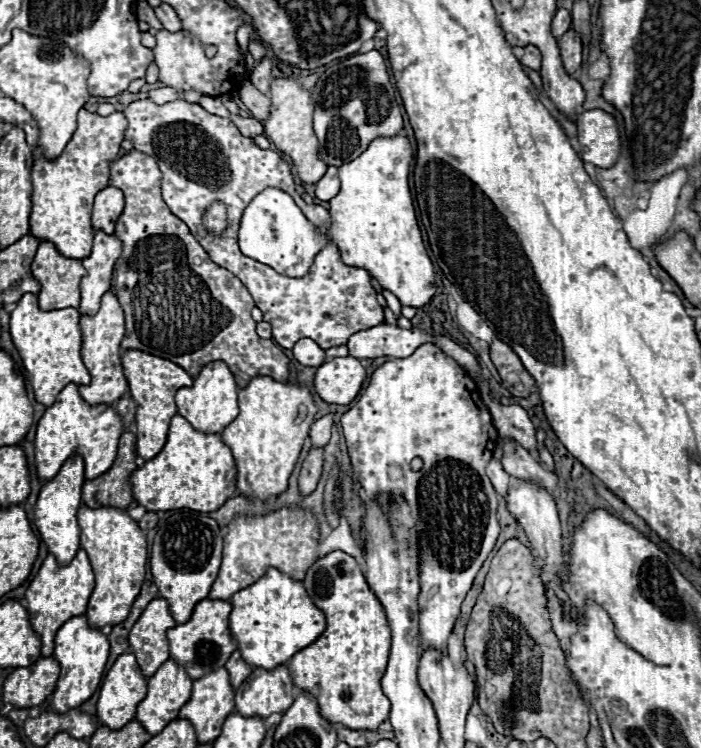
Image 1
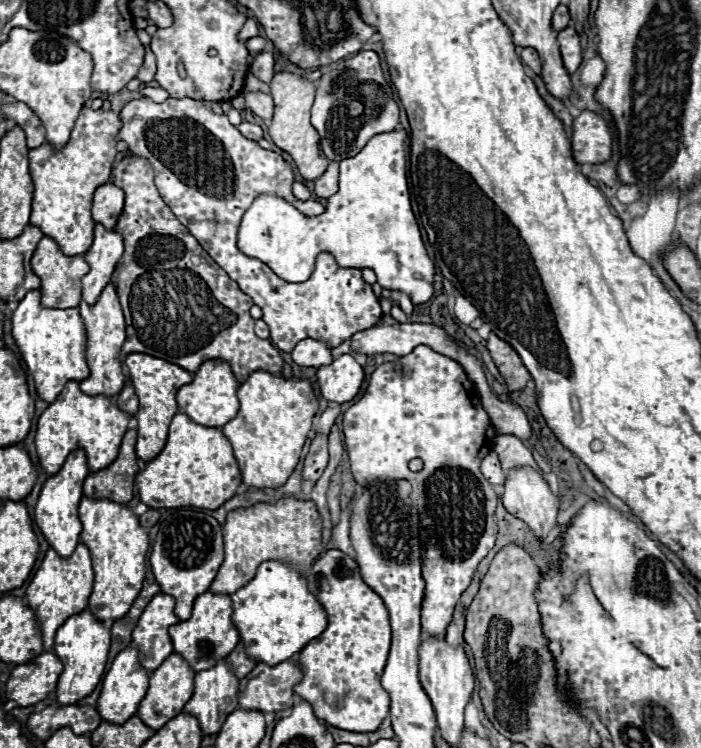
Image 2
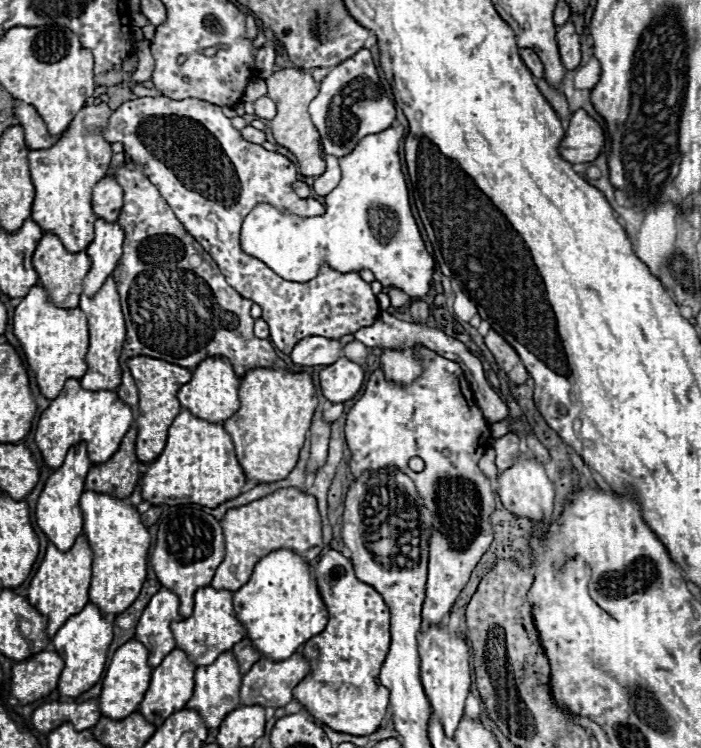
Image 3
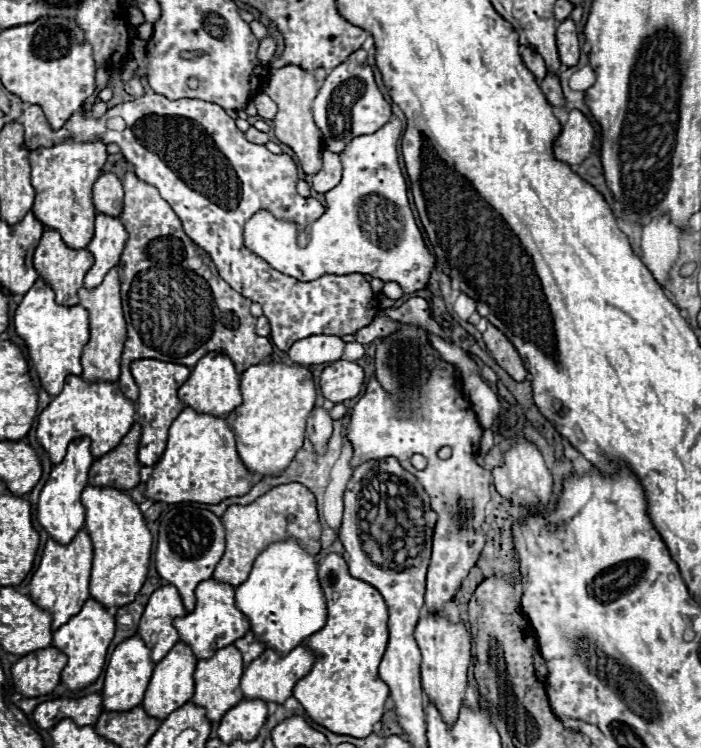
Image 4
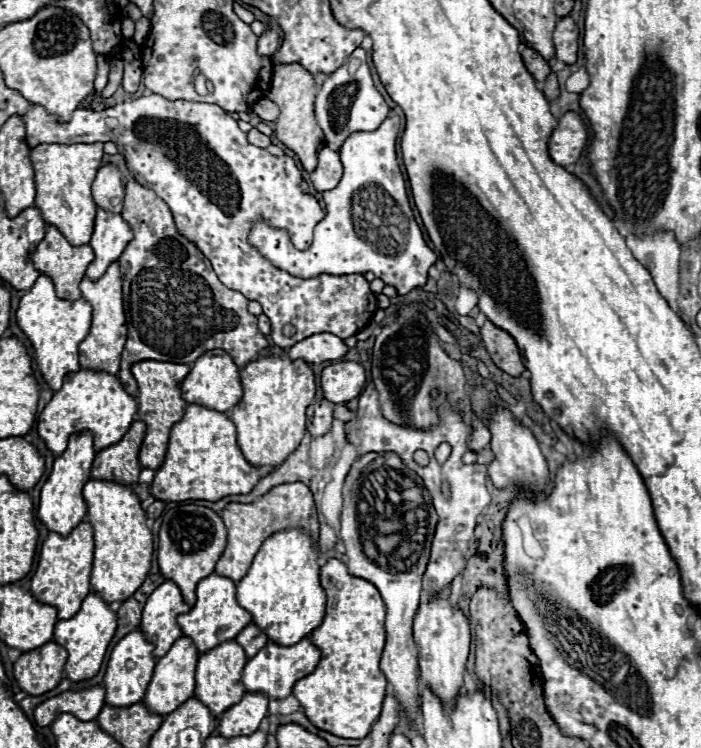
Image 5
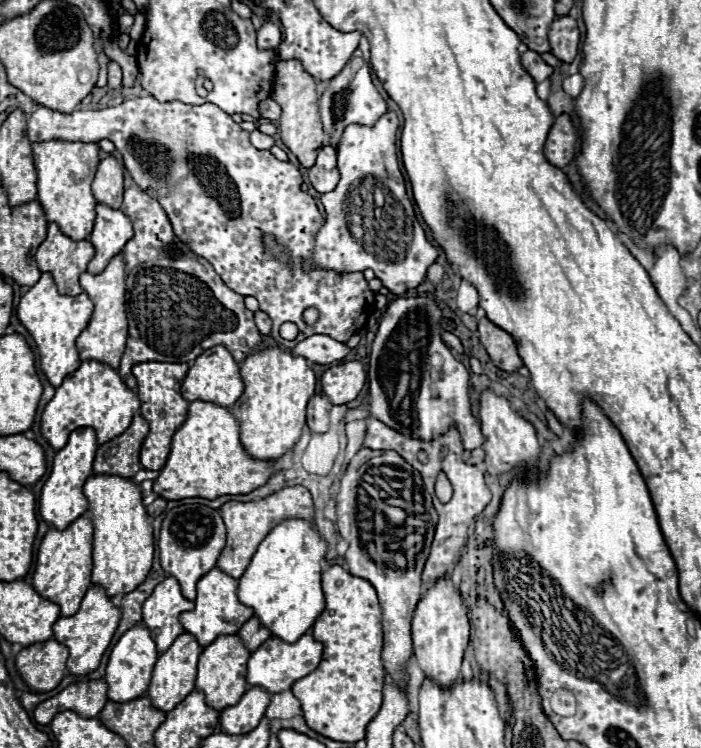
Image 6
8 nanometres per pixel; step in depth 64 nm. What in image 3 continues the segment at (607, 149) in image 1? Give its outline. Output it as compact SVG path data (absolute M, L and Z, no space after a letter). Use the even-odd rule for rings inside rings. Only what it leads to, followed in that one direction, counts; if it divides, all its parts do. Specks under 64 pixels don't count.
M576 110L560 144L560 156L570 164L592 162L604 150L604 128L584 110Z

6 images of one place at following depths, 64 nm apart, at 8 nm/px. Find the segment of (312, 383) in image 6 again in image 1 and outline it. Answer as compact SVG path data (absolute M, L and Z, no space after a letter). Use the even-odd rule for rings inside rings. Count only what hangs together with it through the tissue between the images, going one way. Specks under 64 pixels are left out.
M254 376L248 386L238 392L238 406L240 414L222 430L222 440L230 446L236 460L236 486L244 496L268 500L288 488L288 478L318 408L306 386L282 384L270 376Z

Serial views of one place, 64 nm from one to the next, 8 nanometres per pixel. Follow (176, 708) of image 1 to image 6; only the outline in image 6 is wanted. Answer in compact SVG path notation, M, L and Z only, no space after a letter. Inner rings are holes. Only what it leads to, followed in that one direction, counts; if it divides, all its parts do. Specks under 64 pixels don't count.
M184 632L172 642L172 646L162 656L158 656L154 672L152 672L152 682L148 686L148 696L156 708L168 712L194 690L198 656L202 654L202 650L204 648L196 642L196 638L192 638L192 634L188 634L188 632Z

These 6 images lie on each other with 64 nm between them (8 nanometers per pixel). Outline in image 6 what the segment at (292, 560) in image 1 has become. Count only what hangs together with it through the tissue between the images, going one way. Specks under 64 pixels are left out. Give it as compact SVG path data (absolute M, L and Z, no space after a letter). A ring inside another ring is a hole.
M290 486L290 488L282 488L266 498L260 500L252 500L252 502L236 502L230 500L226 504L222 504L220 514L224 518L226 530L228 530L228 540L226 546L218 558L218 568L234 578L240 578L244 574L244 570L248 568L248 562L252 560L252 554L256 552L256 546L264 540L264 536L268 534L268 530L272 526L276 526L276 522L284 520L284 518L304 518L308 522L314 522L314 506L312 506L312 496L304 486Z

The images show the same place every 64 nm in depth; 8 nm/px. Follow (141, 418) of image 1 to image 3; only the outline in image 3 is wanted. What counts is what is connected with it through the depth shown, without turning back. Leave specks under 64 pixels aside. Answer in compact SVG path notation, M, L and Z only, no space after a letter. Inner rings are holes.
M136 356L128 360L130 372L136 380L138 392L140 392L140 402L138 402L138 440L136 440L136 454L140 462L154 462L160 452L166 446L166 436L168 436L168 428L172 424L172 420L182 412L182 406L176 398L176 392L180 390L180 386L184 386L184 382L190 380L192 372L188 368L158 360L158 358L148 358L148 356Z

